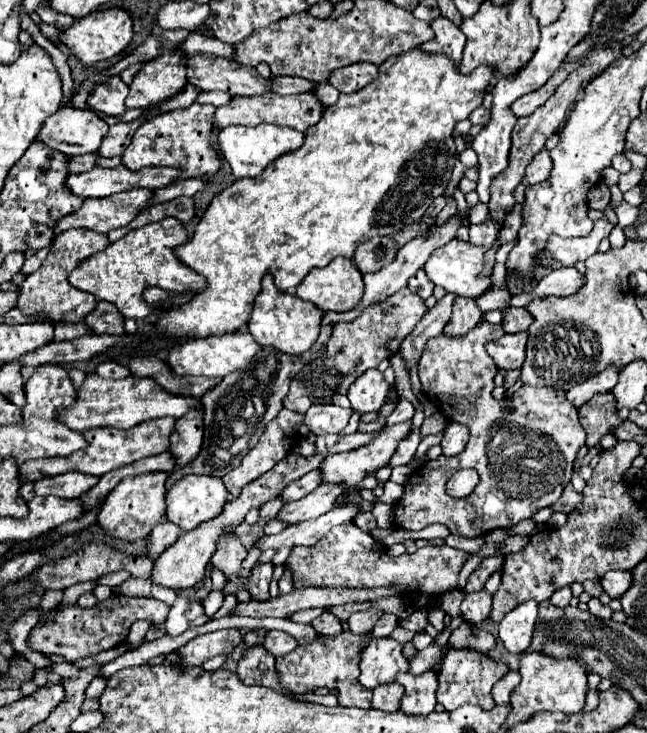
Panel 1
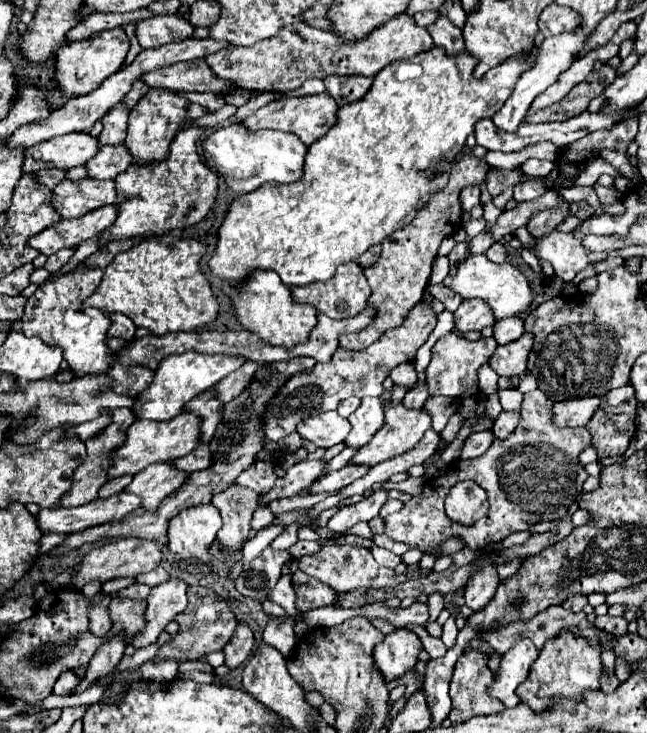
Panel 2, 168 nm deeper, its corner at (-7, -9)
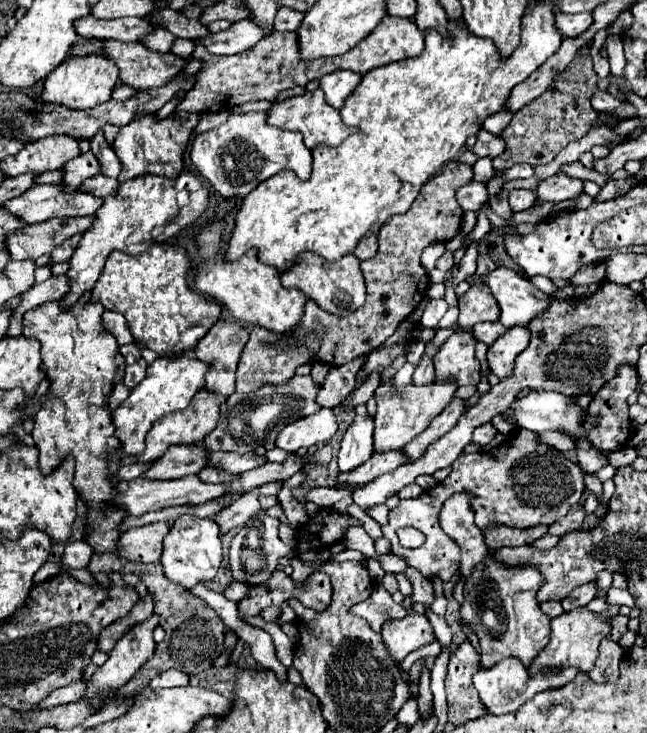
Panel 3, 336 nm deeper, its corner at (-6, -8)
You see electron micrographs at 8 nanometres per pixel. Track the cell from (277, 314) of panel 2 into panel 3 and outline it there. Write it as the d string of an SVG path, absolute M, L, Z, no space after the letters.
M213 220L195 236L195 244L201 256L201 264L193 270L195 288L215 298L217 302L225 304L231 316L241 322L251 326L263 326L275 334L287 334L301 320L307 298L297 288L283 288L277 268L261 264L261 260L257 260L255 248L247 250L239 260L227 262L219 254L223 228L225 228L223 220Z

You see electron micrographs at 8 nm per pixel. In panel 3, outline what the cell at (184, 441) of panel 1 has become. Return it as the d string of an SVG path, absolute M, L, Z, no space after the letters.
M219 320L195 346L195 358L209 364L209 374L205 374L205 388L215 394L233 394L235 392L235 368L241 356L243 346L247 344L249 332L247 328L229 322L229 320Z

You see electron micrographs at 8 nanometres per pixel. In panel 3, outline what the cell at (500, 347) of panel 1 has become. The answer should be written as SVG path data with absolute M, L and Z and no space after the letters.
M509 328L501 334L487 350L487 362L491 372L497 378L505 378L513 372L513 364L517 354L521 354L529 344L529 330L527 328Z

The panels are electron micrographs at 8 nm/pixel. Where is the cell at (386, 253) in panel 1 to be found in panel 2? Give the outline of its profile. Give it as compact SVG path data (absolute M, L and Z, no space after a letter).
M374 245L374 247L370 247L360 259L358 259L358 263L360 263L360 267L362 269L366 269L366 267L370 267L370 265L374 265L376 261L378 261L378 257L380 257L380 251L382 251L382 247L380 245Z

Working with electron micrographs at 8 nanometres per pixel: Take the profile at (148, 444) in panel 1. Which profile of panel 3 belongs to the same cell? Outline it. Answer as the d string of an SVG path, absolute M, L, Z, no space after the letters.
M201 388L201 392L197 392L191 400L191 404L181 410L181 412L171 412L171 416L163 416L159 418L153 428L149 430L147 434L147 448L145 448L145 454L141 456L135 456L135 458L129 458L129 456L123 456L121 458L121 464L133 464L133 462L153 462L157 460L159 456L165 454L165 450L173 444L197 444L197 442L203 442L203 438L217 426L217 420L219 420L219 406L227 400L227 396L213 396L211 392L207 392L205 388Z

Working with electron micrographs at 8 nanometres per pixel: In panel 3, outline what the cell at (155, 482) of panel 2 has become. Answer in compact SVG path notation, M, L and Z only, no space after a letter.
M197 444L197 448L169 448L169 452L165 452L165 456L157 460L157 464L151 464L151 468L143 476L153 480L169 480L187 474L197 474L201 468L207 466L205 454L209 454L209 450L203 444Z

